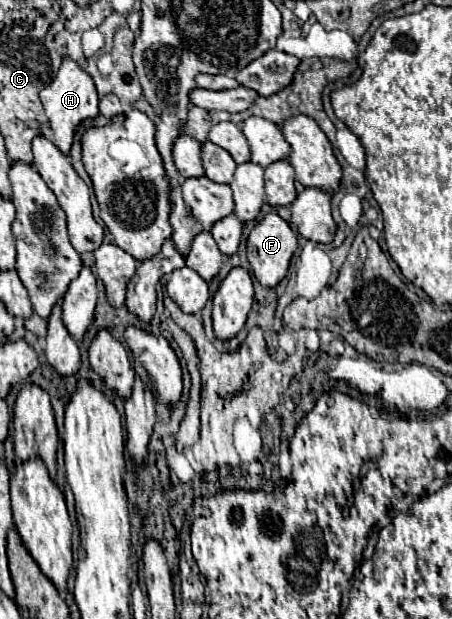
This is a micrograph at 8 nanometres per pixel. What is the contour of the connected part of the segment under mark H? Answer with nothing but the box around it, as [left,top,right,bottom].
[40,56,98,154]

